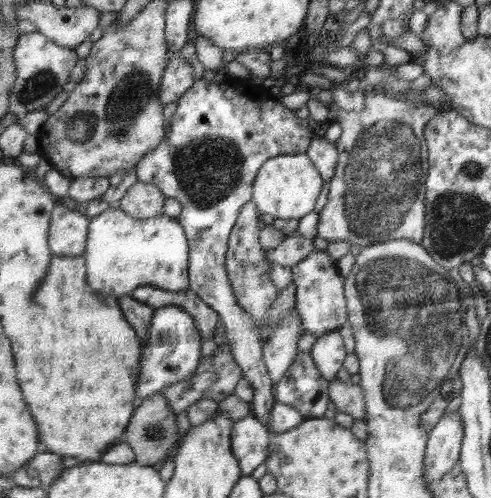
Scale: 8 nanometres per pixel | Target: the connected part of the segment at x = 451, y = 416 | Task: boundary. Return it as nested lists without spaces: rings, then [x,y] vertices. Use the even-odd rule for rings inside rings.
[[[452,412],[442,415],[434,429],[428,433],[425,455],[425,481],[438,482],[458,462],[458,454],[462,454],[464,425],[460,413]]]

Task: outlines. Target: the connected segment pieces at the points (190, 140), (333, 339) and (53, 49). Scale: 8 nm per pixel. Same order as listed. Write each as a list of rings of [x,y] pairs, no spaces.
[[[202,77],[176,101],[176,110],[169,120],[163,142],[154,151],[149,152],[134,168],[140,182],[155,184],[167,196],[175,198],[182,204],[181,213],[176,217],[186,232],[190,241],[190,263],[187,267],[190,288],[208,305],[219,313],[222,323],[221,331],[231,346],[236,364],[239,364],[254,390],[251,401],[252,415],[268,425],[271,410],[275,404],[274,382],[267,373],[266,362],[263,360],[263,344],[261,331],[257,328],[251,316],[238,304],[230,277],[225,267],[225,254],[229,234],[235,225],[240,209],[254,195],[254,182],[268,159],[283,154],[305,153],[310,146],[310,128],[306,119],[296,118],[292,110],[284,110],[276,100],[268,100],[264,96],[266,89],[254,85],[250,80],[234,80],[232,78],[222,83],[215,83]]]
[[[338,330],[318,337],[309,350],[316,368],[324,380],[336,380],[336,372],[342,368],[346,358],[345,344]]]
[[[38,31],[19,36],[13,57],[17,75],[10,90],[9,112],[18,116],[44,110],[44,106],[50,104],[56,98],[56,94],[62,92],[62,86],[69,81],[70,72],[78,62],[78,56],[72,48],[56,44]]]

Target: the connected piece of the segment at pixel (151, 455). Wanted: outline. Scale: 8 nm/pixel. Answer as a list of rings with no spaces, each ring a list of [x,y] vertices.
[[[158,394],[142,402],[135,415],[131,416],[130,426],[132,428],[128,428],[128,434],[124,434],[123,442],[132,447],[135,462],[148,466],[161,464],[176,440],[176,414],[167,398]]]

